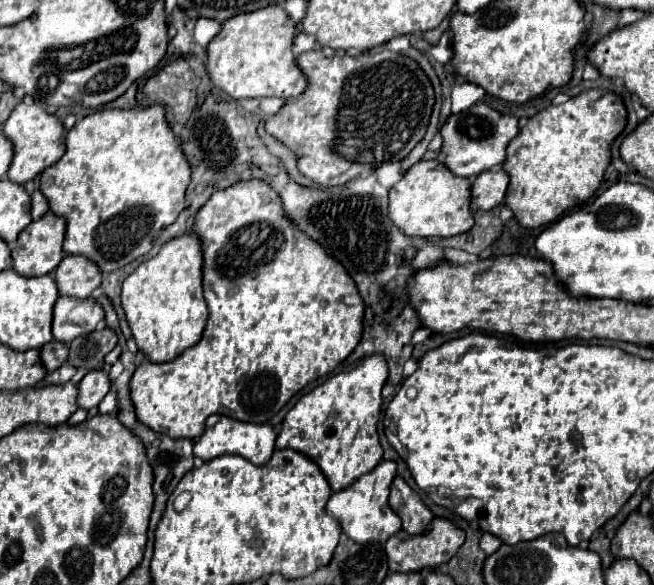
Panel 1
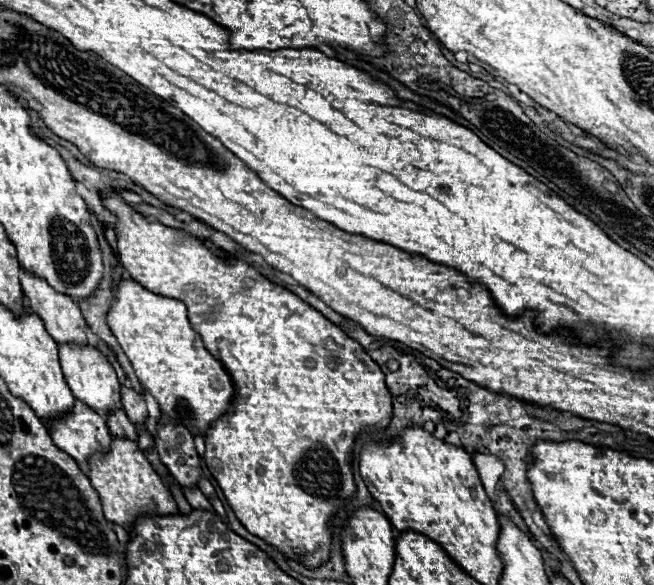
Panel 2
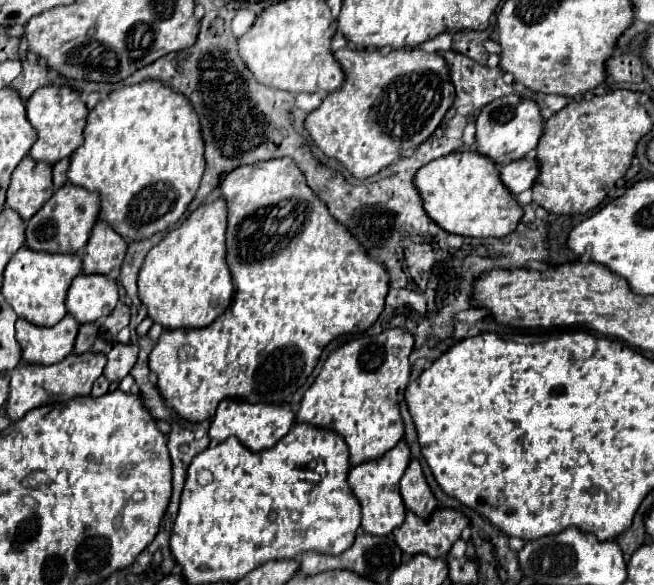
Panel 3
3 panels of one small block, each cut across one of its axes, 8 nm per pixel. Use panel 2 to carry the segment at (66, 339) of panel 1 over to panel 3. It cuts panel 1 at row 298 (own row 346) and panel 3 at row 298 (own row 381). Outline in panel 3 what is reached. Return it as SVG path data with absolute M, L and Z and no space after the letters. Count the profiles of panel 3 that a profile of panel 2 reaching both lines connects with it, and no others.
M82 276L72 280L66 296L66 310L78 324L92 324L106 318L118 302L118 284L104 276Z

